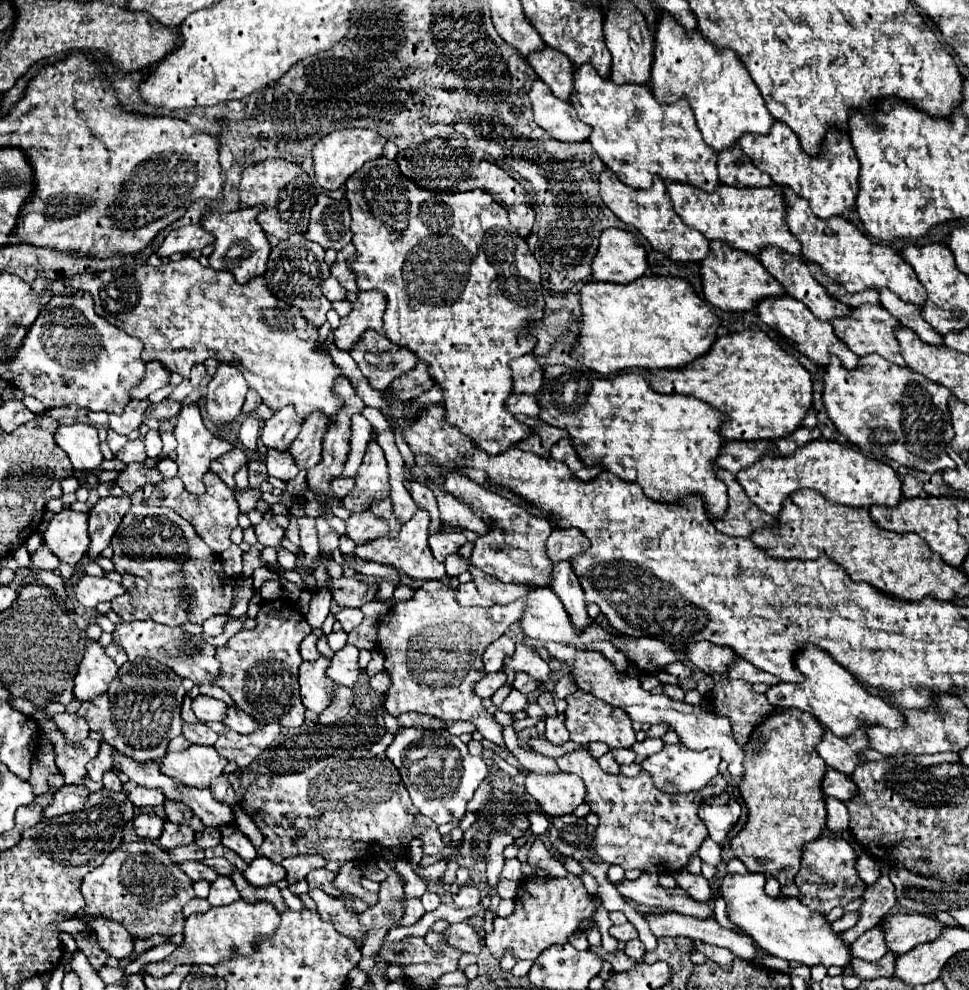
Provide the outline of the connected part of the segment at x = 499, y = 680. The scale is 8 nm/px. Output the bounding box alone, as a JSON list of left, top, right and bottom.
[476,670,506,698]

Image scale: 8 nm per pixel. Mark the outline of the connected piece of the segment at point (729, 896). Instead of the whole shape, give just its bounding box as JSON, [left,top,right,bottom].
[720,874,852,966]

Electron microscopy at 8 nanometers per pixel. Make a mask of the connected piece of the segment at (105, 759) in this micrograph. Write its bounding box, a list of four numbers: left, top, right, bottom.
[88,744,114,782]

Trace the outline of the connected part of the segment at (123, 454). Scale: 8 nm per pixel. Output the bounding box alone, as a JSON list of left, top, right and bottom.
[116,440,146,464]

